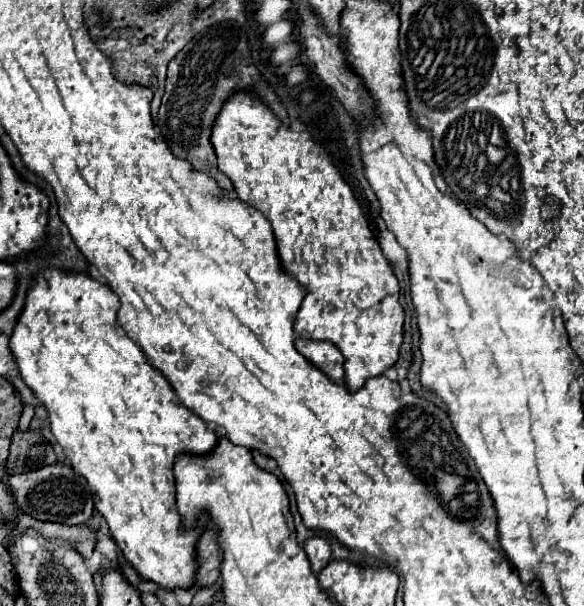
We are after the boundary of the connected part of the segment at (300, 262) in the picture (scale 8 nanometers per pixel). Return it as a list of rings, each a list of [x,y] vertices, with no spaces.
[[[238,92],[224,104],[212,128],[212,146],[218,156],[218,168],[232,180],[238,198],[262,212],[272,224],[282,268],[306,288],[304,302],[294,320],[294,332],[300,338],[322,338],[338,346],[344,354],[344,382],[352,392],[368,378],[392,368],[404,342],[404,310],[398,302],[398,280],[370,232],[358,200],[330,162],[326,150],[318,146],[310,134],[292,132],[282,126],[256,96],[246,92]]]

